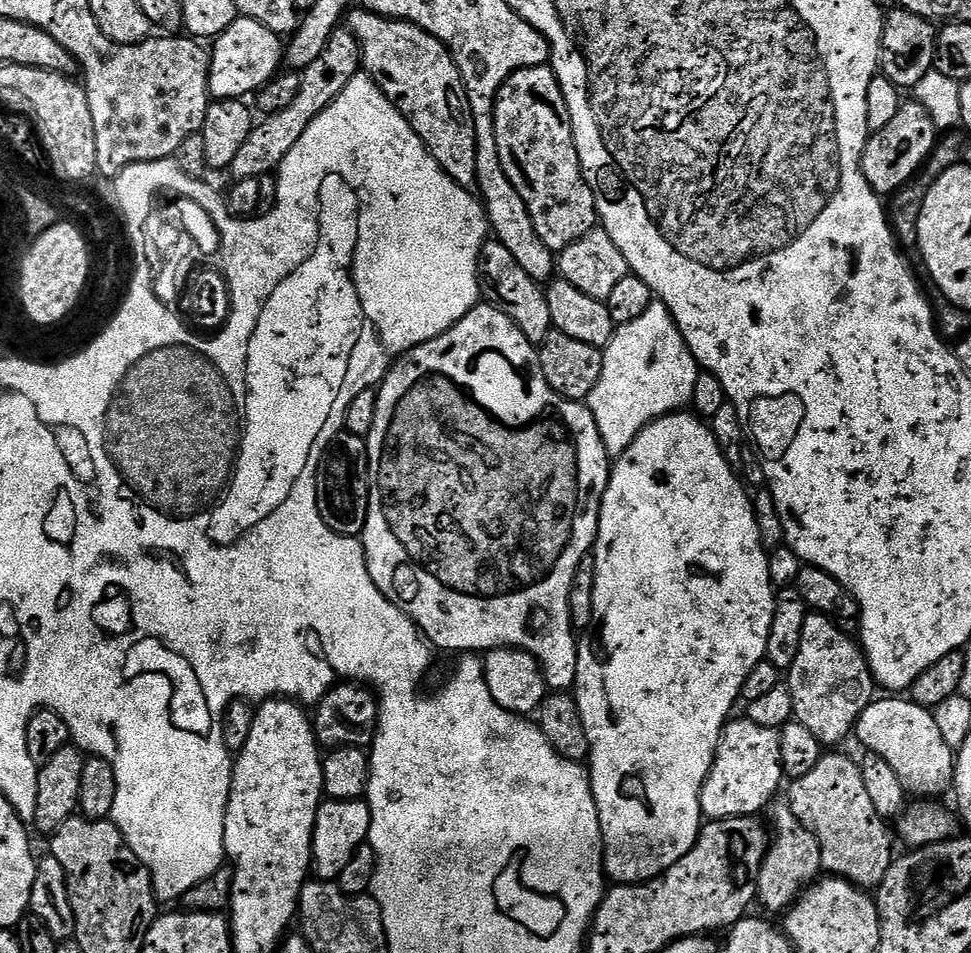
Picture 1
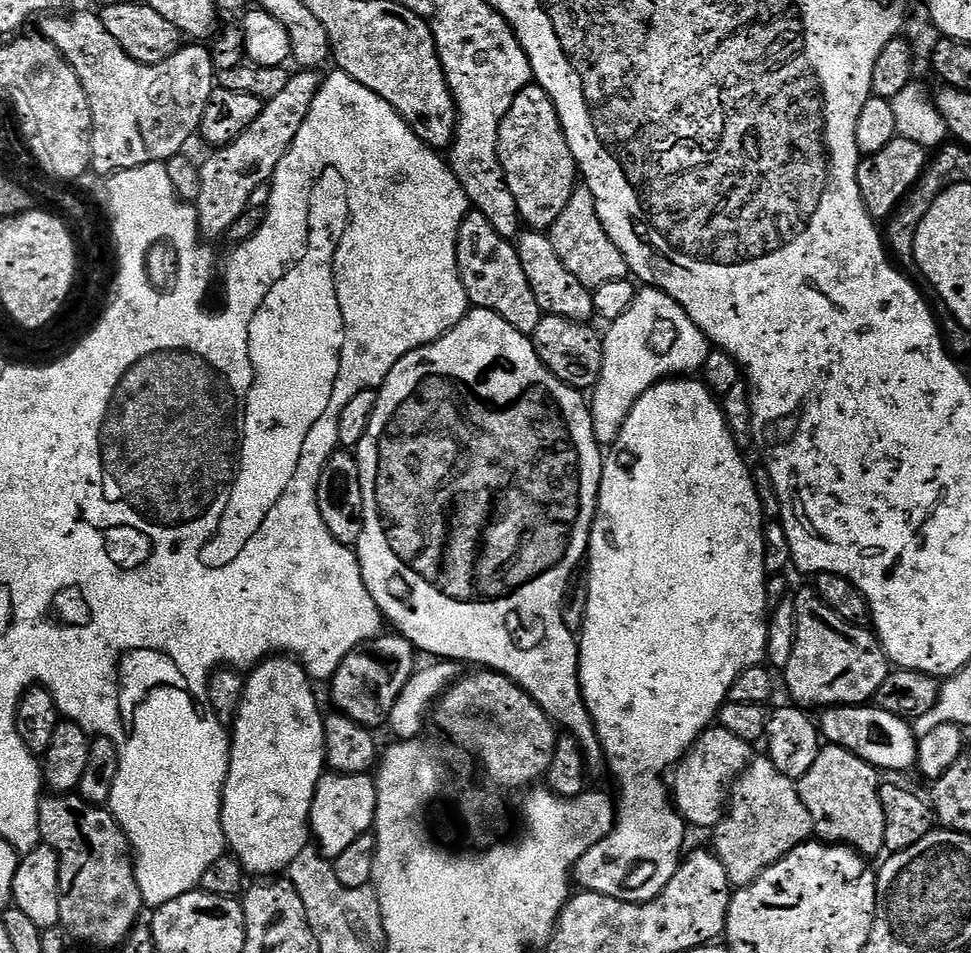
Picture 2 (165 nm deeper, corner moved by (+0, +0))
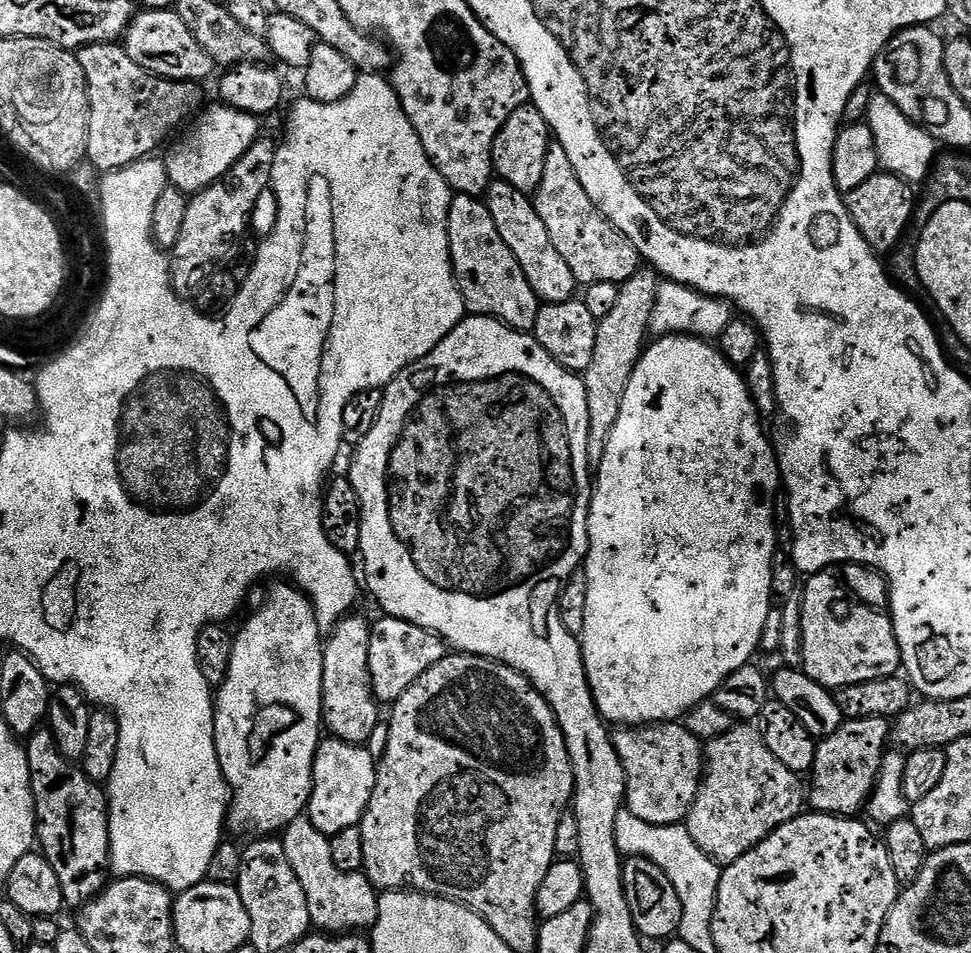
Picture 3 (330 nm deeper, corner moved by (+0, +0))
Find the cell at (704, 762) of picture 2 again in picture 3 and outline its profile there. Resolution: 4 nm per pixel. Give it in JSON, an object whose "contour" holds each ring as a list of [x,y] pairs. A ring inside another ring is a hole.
{"contour":[[[680,722],[624,726],[614,739],[624,767],[627,811],[647,824],[684,824],[706,771],[705,745]]]}

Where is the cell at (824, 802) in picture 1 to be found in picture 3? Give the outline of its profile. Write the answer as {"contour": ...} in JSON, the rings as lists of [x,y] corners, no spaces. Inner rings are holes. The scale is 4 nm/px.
{"contour":[[[882,716],[845,720],[838,730],[834,730],[834,734],[823,737],[817,743],[816,761],[810,771],[812,788],[810,784],[806,792],[811,811],[849,818],[863,813],[876,788],[876,780],[880,776],[880,768],[884,765],[889,744],[890,724]]]}

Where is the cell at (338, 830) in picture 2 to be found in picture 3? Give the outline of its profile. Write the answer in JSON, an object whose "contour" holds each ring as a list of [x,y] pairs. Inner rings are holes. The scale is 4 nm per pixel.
{"contour":[[[335,738],[321,739],[314,758],[312,797],[308,800],[306,814],[322,834],[331,838],[342,830],[359,828],[376,789],[377,763],[377,757],[372,756],[365,745]]]}

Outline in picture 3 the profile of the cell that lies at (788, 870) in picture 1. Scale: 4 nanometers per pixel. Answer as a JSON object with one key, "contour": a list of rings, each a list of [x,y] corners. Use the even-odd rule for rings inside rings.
{"contour":[[[748,722],[737,723],[722,738],[714,738],[706,744],[706,771],[698,790],[698,798],[690,810],[686,827],[690,838],[698,842],[700,849],[721,866],[733,864],[771,832],[801,815],[806,808],[806,788],[800,785],[801,777],[786,768],[770,752],[758,727]]]}

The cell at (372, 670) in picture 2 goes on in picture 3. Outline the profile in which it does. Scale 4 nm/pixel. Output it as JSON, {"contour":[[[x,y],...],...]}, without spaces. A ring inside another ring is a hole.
{"contour":[[[387,614],[381,615],[380,621],[372,624],[370,638],[370,682],[381,705],[395,704],[430,666],[442,662],[444,656],[449,655],[449,645],[437,632],[426,630],[414,622],[406,622],[402,618],[394,618]]]}

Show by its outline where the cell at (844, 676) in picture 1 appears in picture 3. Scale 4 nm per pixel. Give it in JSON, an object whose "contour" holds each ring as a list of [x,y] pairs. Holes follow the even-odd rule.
{"contour":[[[816,570],[805,580],[808,581],[806,581],[805,584],[803,581],[802,595],[799,597],[800,613],[802,614],[802,671],[804,671],[810,679],[814,682],[818,682],[824,688],[829,690],[839,690],[845,688],[846,686],[854,686],[855,684],[861,684],[862,682],[874,682],[878,678],[895,676],[901,671],[902,661],[900,659],[900,646],[898,644],[898,638],[895,634],[895,628],[892,625],[892,617],[887,611],[879,608],[871,608],[870,606],[866,606],[860,600],[857,600],[856,597],[844,587],[843,579],[841,579],[835,571]]]}

